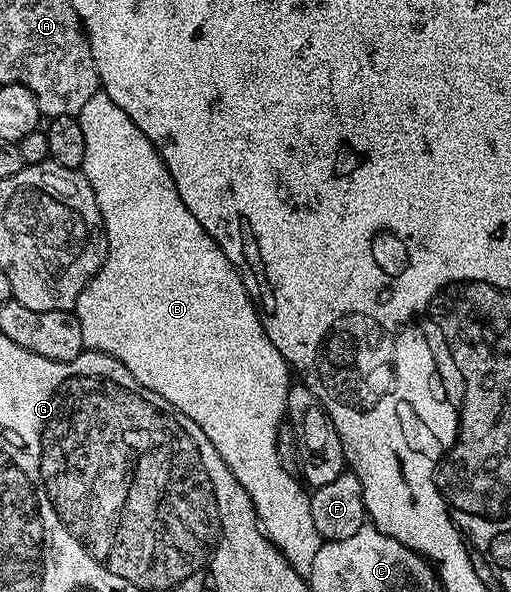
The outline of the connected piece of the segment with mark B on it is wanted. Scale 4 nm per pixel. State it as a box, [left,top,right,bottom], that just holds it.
[72,90,324,574]

